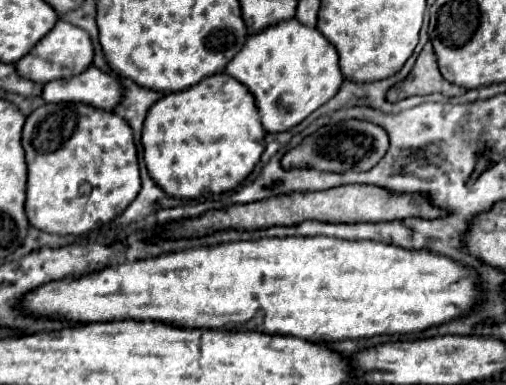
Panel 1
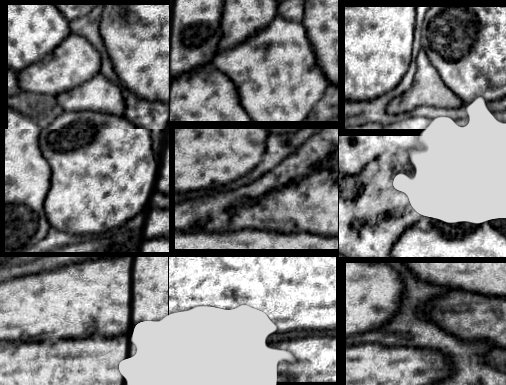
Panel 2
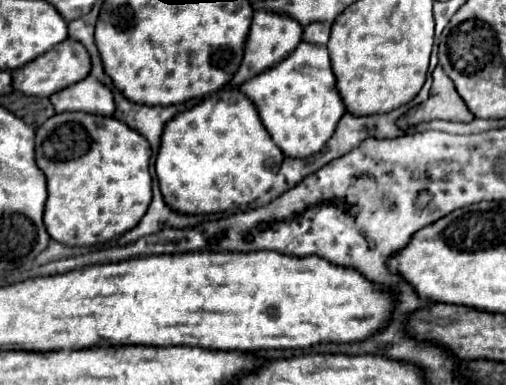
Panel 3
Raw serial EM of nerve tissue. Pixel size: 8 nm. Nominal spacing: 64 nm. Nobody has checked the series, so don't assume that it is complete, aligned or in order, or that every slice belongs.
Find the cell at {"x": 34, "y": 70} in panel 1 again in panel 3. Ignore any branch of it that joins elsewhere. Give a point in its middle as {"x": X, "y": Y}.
{"x": 63, "y": 66}

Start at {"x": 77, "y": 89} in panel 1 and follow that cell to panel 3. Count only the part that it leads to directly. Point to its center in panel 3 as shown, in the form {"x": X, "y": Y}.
{"x": 93, "y": 97}

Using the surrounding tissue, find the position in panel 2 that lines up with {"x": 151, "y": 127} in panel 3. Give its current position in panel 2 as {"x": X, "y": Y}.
{"x": 156, "y": 125}

